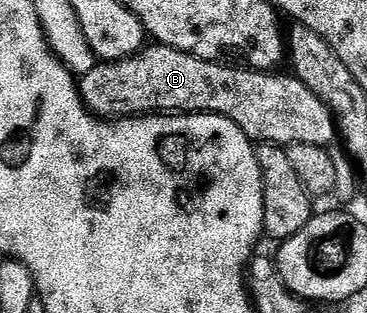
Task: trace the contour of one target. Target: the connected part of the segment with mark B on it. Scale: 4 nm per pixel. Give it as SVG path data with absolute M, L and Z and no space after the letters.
M147 44L142 47L138 53L128 56L127 58L121 58L115 62L103 62L99 61L92 68L92 72L81 75L77 79L78 91L82 97L82 103L91 110L93 114L97 114L100 118L107 120L113 120L117 117L120 118L133 118L135 116L141 116L143 114L177 114L179 112L184 114L219 114L224 116L228 120L232 120L236 125L246 133L251 142L255 144L261 144L264 142L277 142L279 146L285 146L287 148L295 146L296 144L312 144L313 146L325 146L331 145L330 141L336 138L336 119L334 113L330 111L326 106L324 100L320 96L316 96L313 92L303 84L303 82L293 76L287 76L278 74L282 72L263 72L261 70L252 70L249 68L239 68L234 66L221 66L223 63L218 60L211 60L208 58L198 58L195 54L189 54L188 52L180 52L176 48L171 46L163 46L161 44Z

